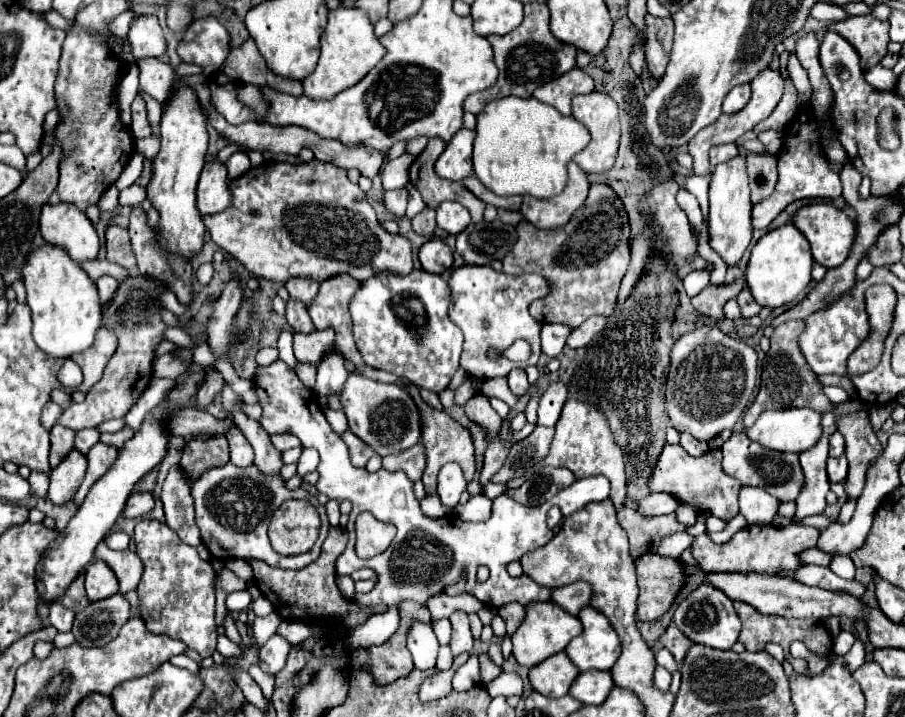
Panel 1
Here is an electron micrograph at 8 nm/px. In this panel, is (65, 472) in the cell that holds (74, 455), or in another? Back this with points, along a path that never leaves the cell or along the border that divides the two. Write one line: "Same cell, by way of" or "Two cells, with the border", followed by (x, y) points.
Same cell, by way of (72, 465)

